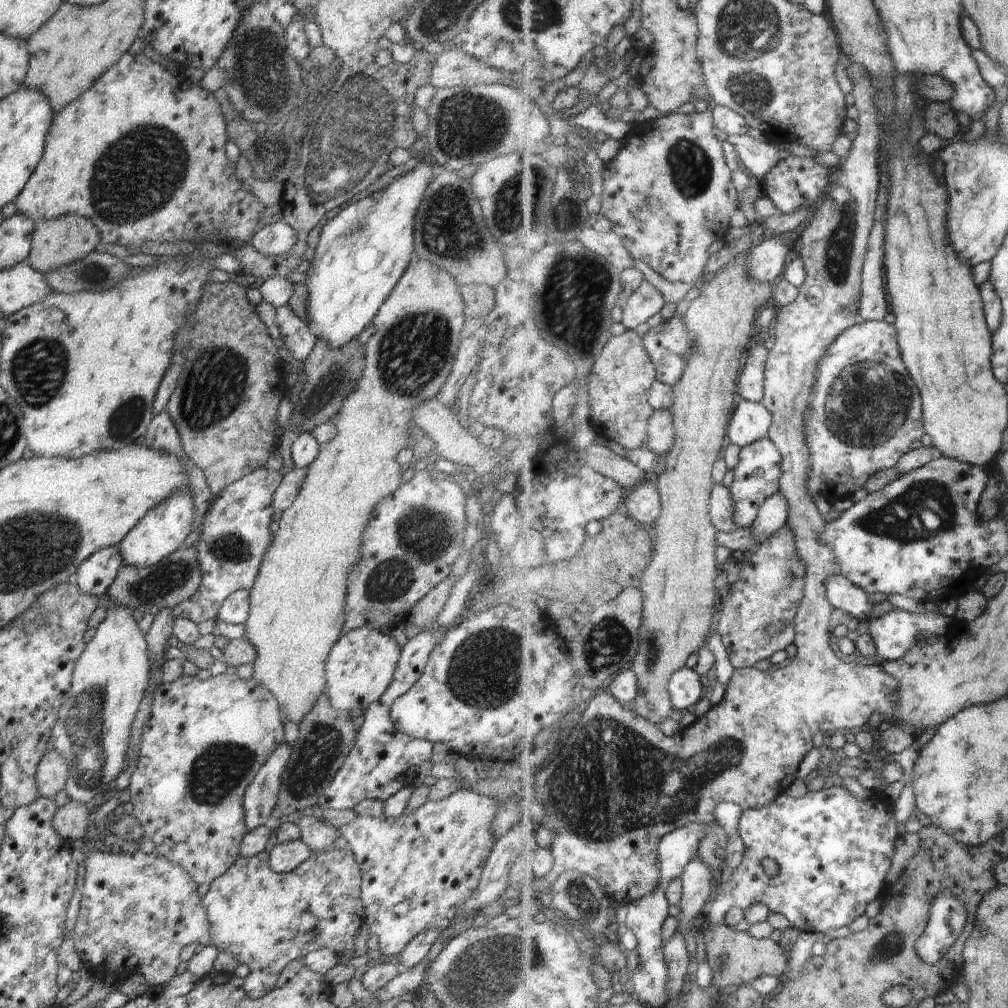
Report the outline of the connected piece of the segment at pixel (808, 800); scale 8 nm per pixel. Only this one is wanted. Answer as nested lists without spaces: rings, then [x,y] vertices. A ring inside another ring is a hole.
[[[844,785],[808,792],[802,798],[792,798],[784,793],[776,802],[761,809],[745,809],[740,825],[740,834],[747,846],[744,860],[727,883],[720,883],[714,899],[707,909],[704,926],[724,923],[728,912],[736,906],[744,911],[753,904],[762,903],[771,912],[782,913],[790,920],[791,926],[804,932],[838,930],[850,926],[856,918],[866,914],[870,902],[874,902],[887,882],[889,870],[898,848],[900,828],[894,814],[894,802],[884,792],[872,792],[869,800],[856,798]],[[774,858],[779,864],[779,874],[770,876],[762,860]]]

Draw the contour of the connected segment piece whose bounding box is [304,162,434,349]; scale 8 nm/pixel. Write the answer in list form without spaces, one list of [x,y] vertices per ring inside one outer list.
[[[426,162],[416,164],[414,170],[399,177],[387,188],[346,206],[322,227],[304,283],[308,291],[305,320],[316,338],[337,349],[356,339],[374,320],[408,263],[415,257],[413,220],[433,175],[433,167]]]

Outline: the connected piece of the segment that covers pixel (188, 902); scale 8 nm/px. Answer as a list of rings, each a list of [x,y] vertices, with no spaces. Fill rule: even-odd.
[[[90,839],[84,843],[86,879],[78,917],[71,934],[82,966],[87,967],[96,980],[113,974],[115,981],[112,988],[120,988],[122,983],[134,974],[144,976],[149,987],[168,984],[176,975],[182,948],[192,942],[198,942],[199,947],[214,946],[209,933],[206,909],[202,906],[201,896],[198,894],[198,885],[180,865],[159,854],[143,852],[140,849],[132,854],[106,850],[101,852],[94,848],[95,841]]]

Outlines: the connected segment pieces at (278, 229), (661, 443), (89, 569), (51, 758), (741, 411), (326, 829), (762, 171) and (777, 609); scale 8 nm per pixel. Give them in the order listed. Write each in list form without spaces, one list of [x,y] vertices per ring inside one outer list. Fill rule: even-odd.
[[[278,221],[258,229],[252,237],[251,245],[260,254],[271,257],[292,250],[296,241],[296,231],[289,224]]]
[[[658,409],[649,426],[649,448],[666,456],[677,443],[675,416],[671,409]]]
[[[120,546],[106,547],[84,560],[72,579],[84,594],[100,597],[107,594],[122,565]]]
[[[56,750],[47,751],[37,766],[35,776],[40,797],[53,799],[67,783],[69,766]]]
[[[743,401],[737,406],[729,437],[732,443],[747,447],[769,436],[773,412],[762,402]]]
[[[315,817],[300,818],[297,825],[301,832],[301,840],[314,853],[322,853],[334,848],[336,838],[341,836],[337,828]]]
[[[730,135],[738,152],[740,153],[745,170],[750,170],[751,175],[764,178],[770,174],[780,163],[780,148],[772,140],[761,140],[750,135]]]
[[[790,522],[747,557],[746,560],[743,560],[740,577],[732,584],[728,597],[721,604],[716,625],[737,669],[756,666],[760,660],[772,658],[776,652],[786,650],[788,646],[795,644],[798,636],[795,620],[805,597],[809,567],[808,563],[800,556],[797,547],[797,534]],[[776,622],[781,622],[784,627],[775,634],[770,634],[768,626],[776,624]]]

